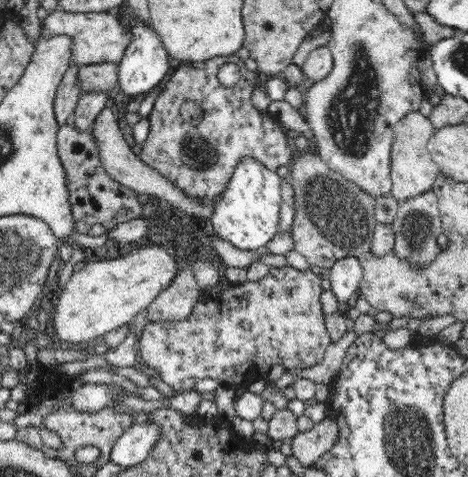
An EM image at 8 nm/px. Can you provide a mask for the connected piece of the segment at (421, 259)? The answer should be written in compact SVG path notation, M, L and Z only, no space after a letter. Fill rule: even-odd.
M430 190L422 194L408 198L403 203L399 203L397 215L393 220L393 230L395 233L395 247L393 251L400 257L426 266L430 264L436 254L441 249L436 245L436 239L443 234L439 202L435 192Z

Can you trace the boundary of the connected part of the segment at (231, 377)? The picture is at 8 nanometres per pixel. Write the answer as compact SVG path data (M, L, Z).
M271 267L269 274L262 278L260 281L246 281L241 285L231 284L228 280L219 280L217 285L210 286L204 292L201 292L194 310L191 311L188 318L182 320L158 320L158 322L149 321L148 324L142 329L138 341L138 353L140 357L148 364L149 368L158 373L160 379L164 384L172 387L175 391L178 390L193 390L194 384L200 378L212 378L217 380L220 385L224 387L243 388L248 384L253 383L259 379L266 379L266 376L274 364L281 364L287 370L290 369L304 369L309 366L314 366L322 362L324 353L330 342L330 335L326 330L324 313L322 313L322 305L320 304L320 296L322 288L320 287L321 279L317 274L312 273L310 270L300 271L293 267Z

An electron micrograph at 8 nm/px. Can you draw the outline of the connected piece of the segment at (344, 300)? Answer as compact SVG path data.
M346 257L334 264L327 271L331 284L331 291L338 301L340 312L346 314L348 300L356 296L363 277L363 268L356 257Z

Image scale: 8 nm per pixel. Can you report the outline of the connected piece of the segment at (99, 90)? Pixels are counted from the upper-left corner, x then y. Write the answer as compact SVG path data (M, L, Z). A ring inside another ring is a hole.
M117 63L86 65L78 68L78 81L81 95L107 94L113 95L118 86Z

